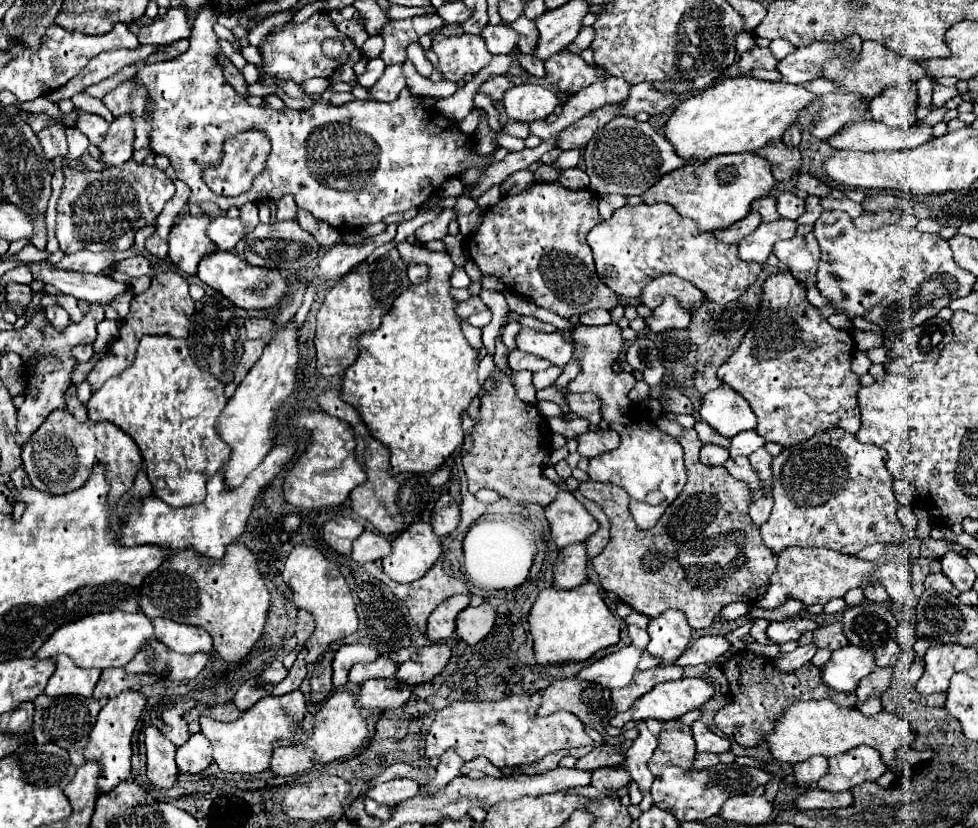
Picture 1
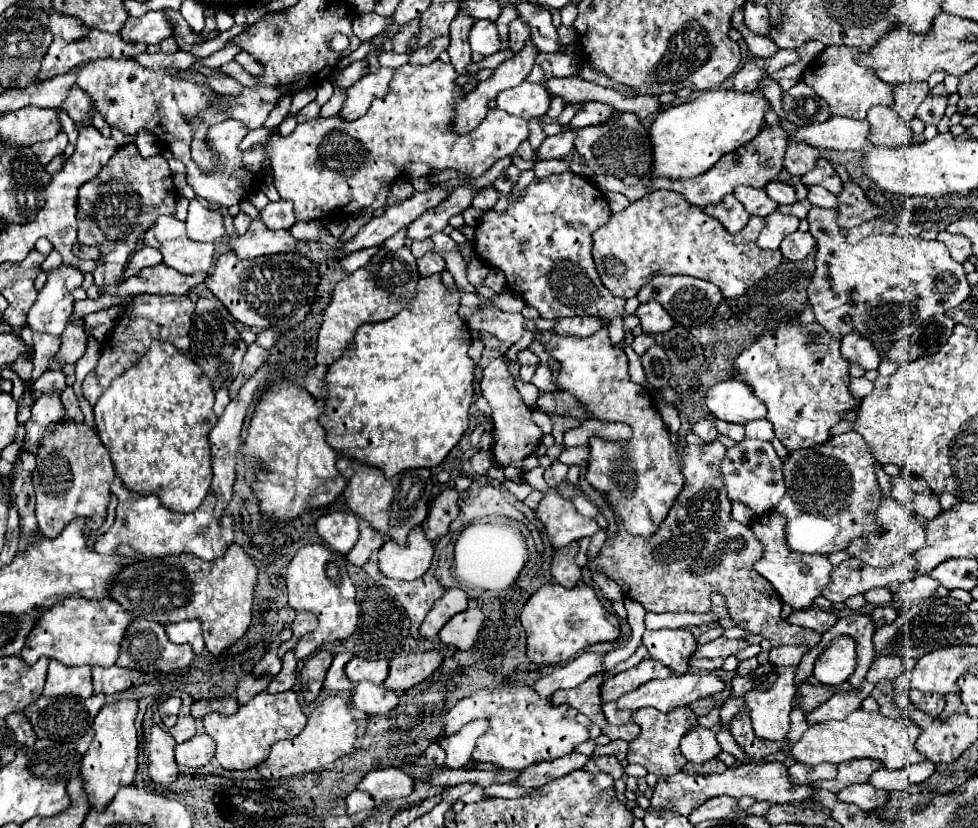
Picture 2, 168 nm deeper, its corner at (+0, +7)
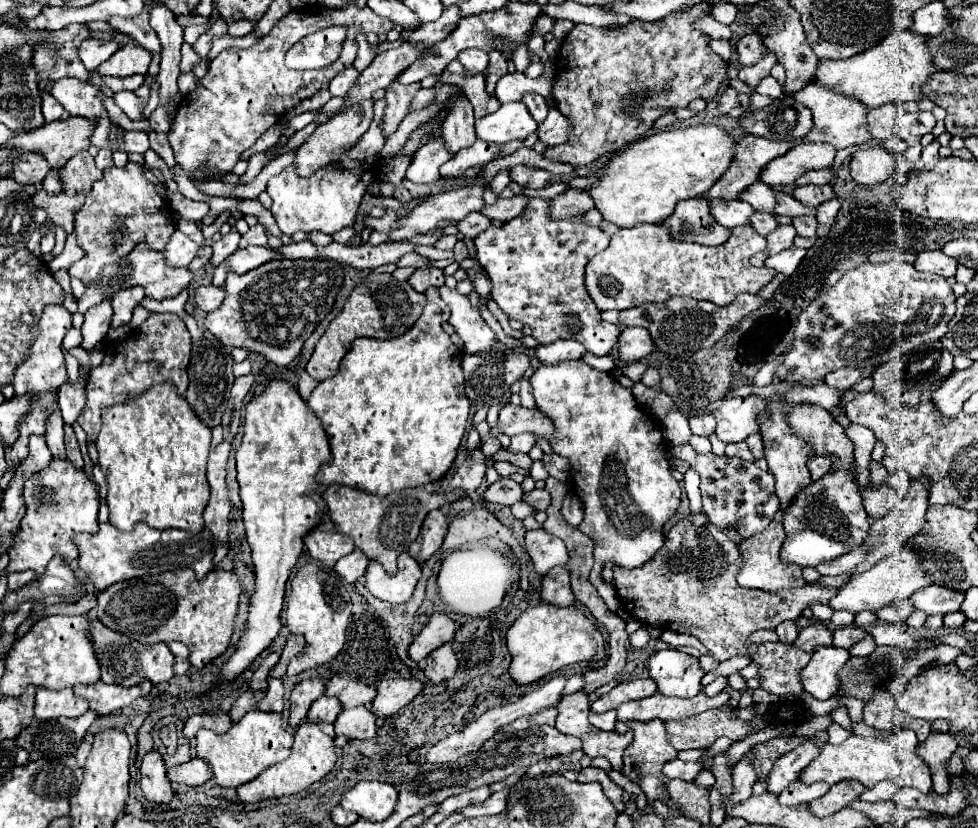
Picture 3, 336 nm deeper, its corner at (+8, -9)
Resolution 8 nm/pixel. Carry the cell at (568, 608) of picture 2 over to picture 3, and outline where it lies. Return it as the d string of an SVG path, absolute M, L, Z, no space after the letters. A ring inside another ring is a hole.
M538 604L520 614L520 618L508 628L508 650L512 654L510 676L516 684L538 682L544 676L576 662L596 662L606 656L604 636L596 624L576 606L556 608L552 604Z

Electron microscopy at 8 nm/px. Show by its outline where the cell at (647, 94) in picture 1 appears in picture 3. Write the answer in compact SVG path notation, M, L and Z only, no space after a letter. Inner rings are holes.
M550 108L548 118L544 120L544 124L538 126L538 138L546 144L546 146L558 146L564 144L568 140L572 132L572 124L566 120L566 116L562 116L556 108Z

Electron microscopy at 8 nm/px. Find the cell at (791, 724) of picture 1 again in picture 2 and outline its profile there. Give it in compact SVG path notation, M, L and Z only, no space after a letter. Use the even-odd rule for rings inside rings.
M858 708L840 722L830 720L826 724L810 726L800 738L800 742L790 750L790 754L794 756L796 762L804 762L810 766L816 766L822 762L842 764L856 758L874 758L874 760L880 760L884 768L896 770L896 768L904 768L908 764L926 760L926 756L916 752L914 748L914 742L918 736L920 736L920 728L910 718L886 718L878 712L868 714L862 708Z

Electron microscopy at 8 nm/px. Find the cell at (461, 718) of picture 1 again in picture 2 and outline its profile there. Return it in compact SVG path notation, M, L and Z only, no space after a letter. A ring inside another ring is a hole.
M530 686L506 688L506 690L480 690L464 700L460 700L450 712L446 712L444 734L456 732L470 720L488 718L490 728L478 738L472 758L476 762L492 762L498 768L524 770L534 762L554 760L570 754L578 744L588 740L588 728L566 718L568 706L552 706L550 700L540 698Z

